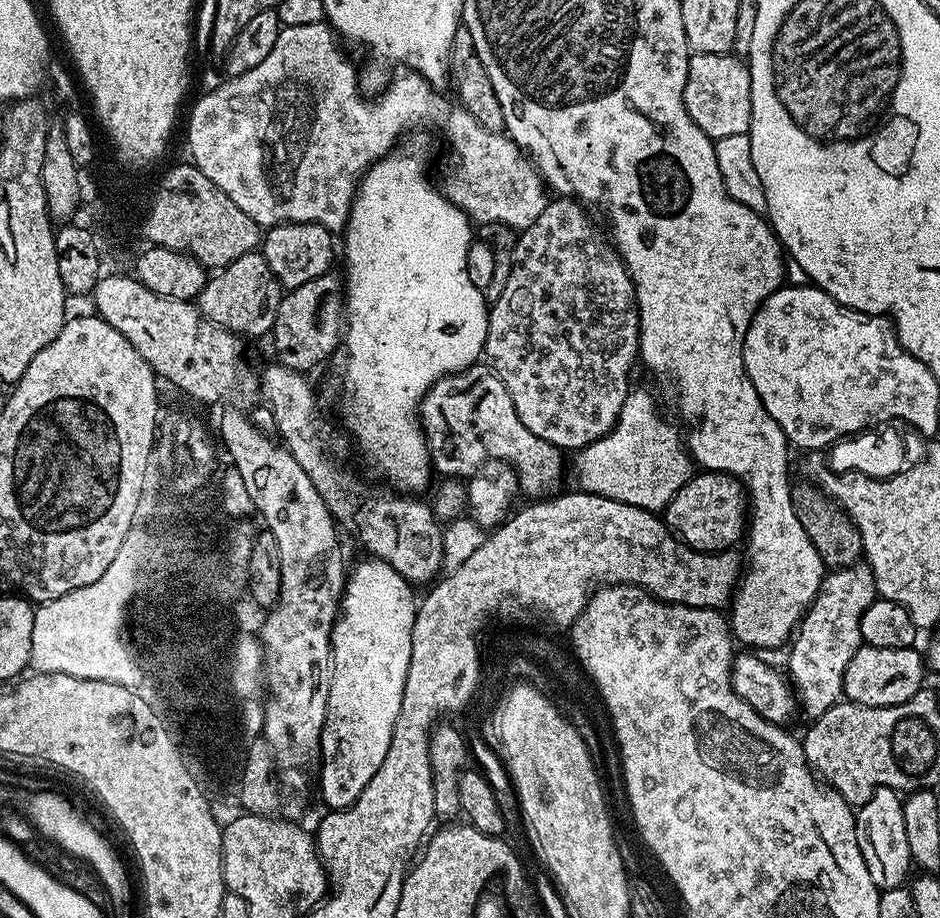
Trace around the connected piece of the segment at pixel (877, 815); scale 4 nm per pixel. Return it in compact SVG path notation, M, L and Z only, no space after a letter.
M876 788L856 812L858 850L862 850L862 858L866 858L866 870L870 870L874 886L881 890L901 887L909 879L908 871L914 868L910 846L906 842L906 825L902 822L903 805L901 793L893 788Z

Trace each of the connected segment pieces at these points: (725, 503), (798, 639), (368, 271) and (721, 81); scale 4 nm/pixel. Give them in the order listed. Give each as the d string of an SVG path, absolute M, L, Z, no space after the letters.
M697 471L670 498L668 507L663 509L662 519L675 535L696 552L723 552L733 547L736 539L743 537L746 532L746 517L750 505L748 494L743 484L727 472Z
M857 562L850 568L834 568L825 575L820 584L816 601L808 607L808 613L800 622L789 647L786 675L796 690L801 713L808 718L826 714L830 706L839 704L844 696L844 675L850 658L862 646L862 614L878 598L874 574L867 563Z
M393 150L388 155L383 156L376 164L368 169L367 174L360 179L360 186L356 190L356 198L352 202L352 209L348 211L348 223L342 229L342 237L344 236L344 272L342 271L342 279L346 289L346 323L342 329L342 353L344 357L340 360L340 416L344 419L343 431L360 447L360 452L366 459L372 460L372 464L393 484L393 489L399 490L404 494L420 494L420 491L427 486L428 483L433 483L432 476L434 477L434 469L432 467L432 459L428 453L428 444L424 440L424 429L422 421L418 415L424 395L432 389L432 384L438 382L442 377L449 376L452 372L461 372L469 368L471 364L477 363L484 356L484 343L486 342L486 330L488 329L488 310L490 307L489 301L486 299L485 293L478 285L472 281L472 276L468 273L468 247L472 244L472 228L474 229L473 221L468 219L467 214L459 208L454 206L444 196L443 191L439 187L436 188L428 181L428 176L424 173L424 156L420 152L400 152L401 150Z
M698 52L689 55L684 101L694 126L714 142L730 138L730 134L748 134L752 107L747 63L732 54L719 56Z

